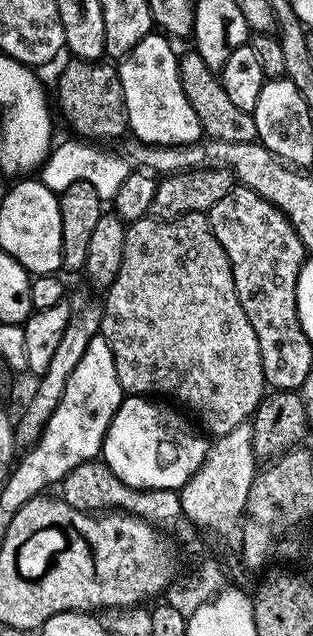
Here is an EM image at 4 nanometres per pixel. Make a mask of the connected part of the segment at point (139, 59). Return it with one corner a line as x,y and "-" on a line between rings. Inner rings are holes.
162,33
147,35
118,64
119,80
125,97
127,126
130,134
141,143
156,143
162,147
182,147
189,143
200,142
203,130
193,113
193,105
185,97
179,80
179,55
174,51
172,40

